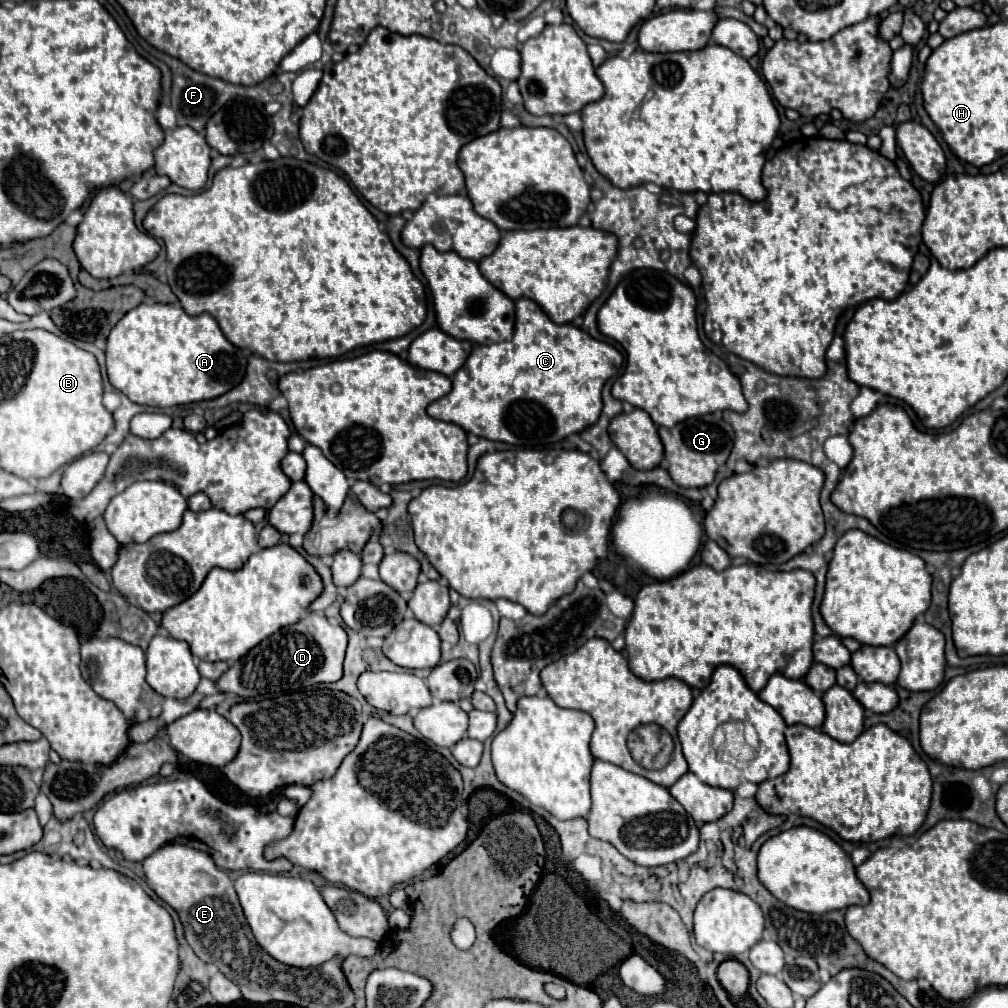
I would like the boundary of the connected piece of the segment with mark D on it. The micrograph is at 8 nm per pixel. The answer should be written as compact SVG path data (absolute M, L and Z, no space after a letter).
M309 612L299 622L281 628L273 636L265 638L245 658L239 658L217 680L219 690L237 694L249 700L261 700L269 694L289 692L321 682L335 682L343 676L343 656L347 648L347 634L343 626L333 626L325 616Z

